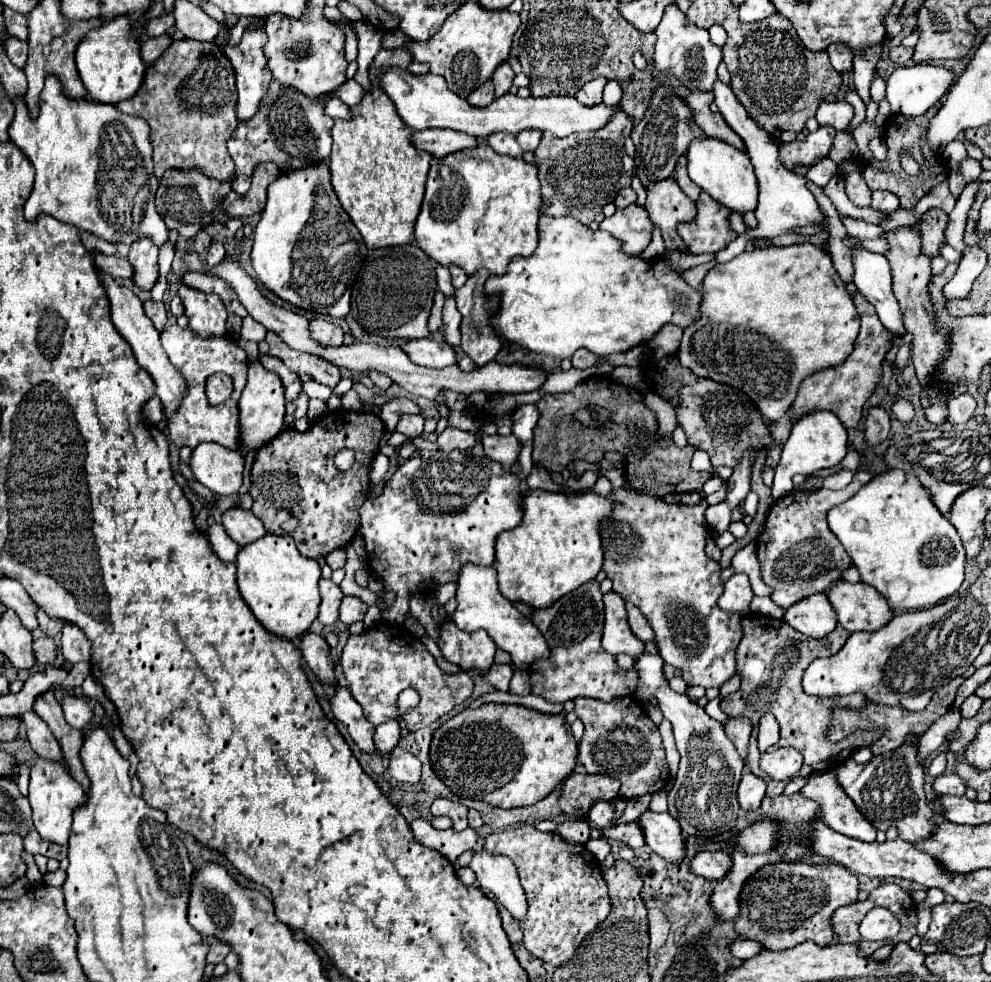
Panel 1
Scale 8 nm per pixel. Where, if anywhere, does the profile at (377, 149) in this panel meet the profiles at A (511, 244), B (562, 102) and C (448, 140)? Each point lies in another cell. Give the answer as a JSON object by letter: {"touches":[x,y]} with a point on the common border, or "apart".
{"A":{"touches":[423,197]},"B":{"touches":[396,109]},"C":{"touches":[418,147]}}

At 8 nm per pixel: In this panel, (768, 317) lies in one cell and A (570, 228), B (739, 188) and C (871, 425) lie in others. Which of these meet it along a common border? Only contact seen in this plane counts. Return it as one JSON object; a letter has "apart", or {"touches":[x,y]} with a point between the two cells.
{"A":{"touches":[698,313]},"B":"apart","C":"apart"}

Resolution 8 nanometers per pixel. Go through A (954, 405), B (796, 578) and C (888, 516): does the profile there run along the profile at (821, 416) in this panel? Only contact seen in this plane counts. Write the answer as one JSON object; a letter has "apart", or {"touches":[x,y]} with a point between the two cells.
{"A":"apart","B":{"touches":[785,495]},"C":"apart"}

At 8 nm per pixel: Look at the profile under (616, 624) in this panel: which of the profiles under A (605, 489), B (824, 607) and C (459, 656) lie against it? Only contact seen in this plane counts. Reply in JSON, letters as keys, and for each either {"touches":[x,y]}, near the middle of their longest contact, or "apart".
{"A":"apart","B":"apart","C":"apart"}

